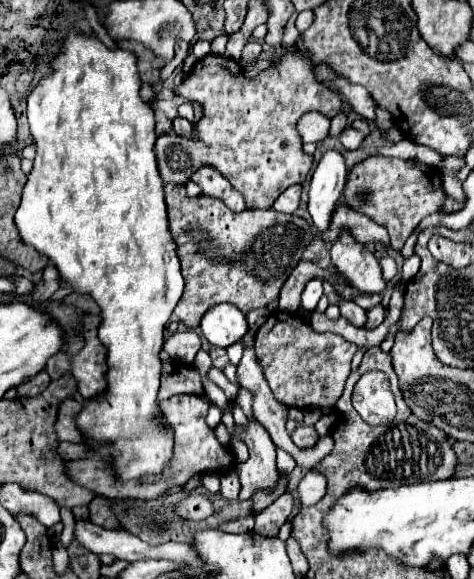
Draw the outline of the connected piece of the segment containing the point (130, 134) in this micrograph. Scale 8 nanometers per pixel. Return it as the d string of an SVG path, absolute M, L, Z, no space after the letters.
M70 30L66 40L60 46L60 54L50 62L50 72L44 74L40 78L40 82L34 86L34 90L28 94L28 122L30 122L30 132L32 138L36 142L38 154L34 160L34 170L28 176L28 182L24 186L22 192L22 204L16 212L16 226L20 230L22 240L28 246L34 246L40 254L48 256L50 262L54 262L54 266L60 272L60 278L68 284L72 284L76 290L80 292L88 292L96 304L102 308L102 324L100 324L100 340L104 342L106 350L108 350L108 388L102 394L102 398L92 398L84 402L84 410L82 414L78 414L78 426L80 430L84 430L84 436L88 438L86 444L90 448L100 448L110 444L112 446L112 458L114 458L114 472L122 482L128 480L136 480L142 478L146 474L160 474L160 470L164 468L164 464L168 462L168 458L172 458L172 430L168 430L168 426L162 422L162 414L158 410L156 404L156 394L158 394L158 386L160 386L160 370L162 370L162 362L160 362L160 350L164 344L164 326L170 318L170 314L174 312L176 304L182 297L185 281L182 276L180 266L178 266L178 258L174 254L176 244L172 242L170 230L168 230L168 216L166 216L166 204L164 204L164 192L162 192L162 178L158 172L158 162L156 162L156 154L154 154L154 142L156 142L156 120L154 120L154 112L150 108L150 104L146 104L140 98L140 74L138 74L138 66L136 66L136 54L130 50L112 50L108 46L104 46L94 34L84 34L84 32L76 32Z

